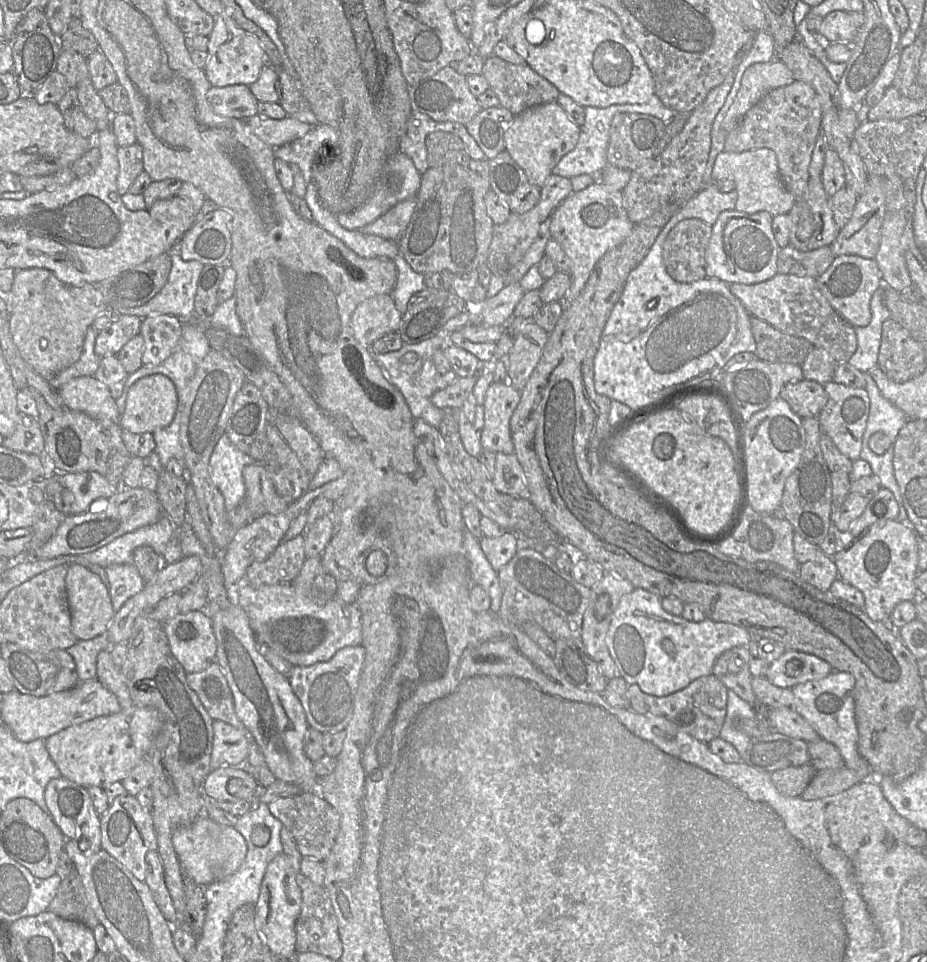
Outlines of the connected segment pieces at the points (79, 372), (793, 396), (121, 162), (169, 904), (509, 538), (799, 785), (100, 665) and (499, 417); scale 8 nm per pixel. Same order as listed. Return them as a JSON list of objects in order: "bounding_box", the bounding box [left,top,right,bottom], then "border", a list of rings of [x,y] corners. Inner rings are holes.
[{"bounding_box":[47,325,101,390],"border":[[[92,325],[87,329],[81,356],[77,362],[60,371],[53,379],[47,380],[57,390],[65,383],[83,376],[94,376],[101,357],[95,353],[97,332]]]},{"bounding_box":[780,379,828,418],"border":[[[803,379],[798,383],[786,384],[780,398],[785,400],[794,413],[801,418],[818,417],[828,401],[824,386],[816,381]]]},{"bounding_box":[117,142,143,195],"border":[[[136,142],[130,146],[118,147],[117,160],[119,171],[117,175],[117,190],[119,195],[128,192],[129,187],[143,170],[142,148]]]},{"bounding_box":[144,851,176,924],"border":[[[149,851],[145,857],[147,870],[144,883],[149,887],[153,898],[164,915],[171,924],[176,924],[176,910],[165,883],[164,866],[159,852]]]},{"bounding_box":[480,530,520,572],"border":[[[505,530],[499,537],[483,536],[480,539],[480,547],[496,572],[511,560],[520,546],[517,533],[509,530]]]},{"bounding_box":[770,763,816,796],"border":[[[810,763],[790,766],[770,773],[775,788],[787,796],[800,796],[814,777],[816,770]]]},{"bounding_box":[97,650,134,709],"border":[[[103,650],[97,656],[97,679],[117,697],[121,709],[134,705],[121,667],[115,665],[109,650]]]},{"bounding_box":[481,382,521,455],"border":[[[493,382],[486,391],[483,403],[484,426],[481,434],[483,449],[506,455],[514,453],[511,436],[511,417],[519,404],[521,391],[508,382]]]}]

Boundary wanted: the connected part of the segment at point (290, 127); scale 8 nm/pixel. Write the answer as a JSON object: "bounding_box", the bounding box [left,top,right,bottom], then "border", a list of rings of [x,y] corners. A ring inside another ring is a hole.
{"bounding_box":[245,114,312,148],"border":[[[256,114],[245,120],[252,132],[264,143],[277,148],[306,135],[312,128],[308,123],[301,122],[293,116],[283,119],[261,117]]]}

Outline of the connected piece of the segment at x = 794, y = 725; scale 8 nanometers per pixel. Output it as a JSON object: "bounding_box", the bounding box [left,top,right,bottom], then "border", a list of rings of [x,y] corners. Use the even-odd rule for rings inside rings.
{"bounding_box":[771,708,820,743],"border":[[[773,708],[771,724],[775,731],[807,743],[820,738],[816,730],[793,708]]]}

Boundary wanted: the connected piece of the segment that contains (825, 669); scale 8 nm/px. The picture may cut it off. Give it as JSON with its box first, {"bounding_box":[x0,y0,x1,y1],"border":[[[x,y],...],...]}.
{"bounding_box":[766,650,833,686],"border":[[[785,650],[769,663],[766,678],[775,686],[794,686],[826,677],[833,671],[828,662],[816,655],[796,650]]]}

